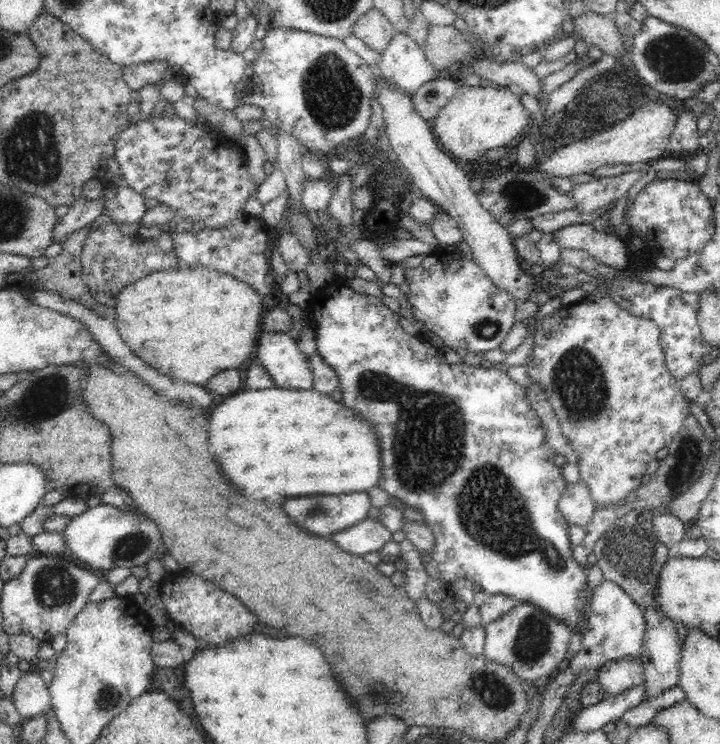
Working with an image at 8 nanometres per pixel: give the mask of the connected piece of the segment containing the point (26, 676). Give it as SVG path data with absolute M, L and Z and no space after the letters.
M36 669L22 674L12 698L19 715L29 719L42 715L51 702L49 688Z

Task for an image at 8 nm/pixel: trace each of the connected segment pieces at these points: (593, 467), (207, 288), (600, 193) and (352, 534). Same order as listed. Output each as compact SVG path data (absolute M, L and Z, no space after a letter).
M603 295L599 297L590 296L587 300L569 308L563 306L553 315L544 317L538 326L538 330L536 330L532 352L529 354L529 361L524 367L532 382L544 389L561 424L563 435L569 440L570 448L576 453L576 456L579 456L577 458L577 465L580 470L579 478L587 484L596 508L606 506L606 504L616 504L616 502L626 499L630 492L642 485L642 476L647 474L650 460L656 458L656 452L660 448L666 448L670 444L689 415L689 403L682 394L678 379L670 374L670 369L666 366L665 354L659 340L660 332L654 321L650 318L630 314L625 308L618 306L617 302Z
M196 266L186 268L186 270L162 270L160 272L152 272L148 276L142 276L140 280L134 281L132 284L126 285L113 299L113 306L115 309L114 318L116 320L116 327L121 341L133 352L134 356L141 358L146 364L154 367L156 372L165 374L170 378L177 378L183 380L188 384L200 384L205 386L208 380L224 370L232 370L240 368L246 358L256 350L258 344L258 336L260 336L262 319L261 314L266 310L262 305L264 298L262 298L255 290L252 290L244 281L238 280L225 272L218 272L205 266Z
M646 162L632 172L594 179L586 184L573 186L570 196L579 204L580 213L593 213L607 206L615 198L623 201L626 193L636 181L650 172L655 172L655 170Z
M364 518L354 526L336 532L330 540L334 540L342 550L362 556L369 552L379 551L392 540L391 535L392 532L386 530L375 518Z

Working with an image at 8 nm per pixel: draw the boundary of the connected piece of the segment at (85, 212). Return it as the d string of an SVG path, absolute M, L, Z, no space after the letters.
M82 196L78 201L75 201L71 206L68 213L60 222L56 224L51 244L63 244L70 234L83 230L85 227L90 226L98 216L104 213L104 197L97 200L89 201Z

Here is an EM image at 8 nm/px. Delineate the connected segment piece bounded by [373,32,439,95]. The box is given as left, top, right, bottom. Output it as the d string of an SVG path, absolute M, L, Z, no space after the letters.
M396 32L390 44L381 52L381 58L373 66L373 78L381 78L389 84L395 84L405 94L414 94L425 82L435 79L439 72L426 60L422 47L418 46L406 32Z

